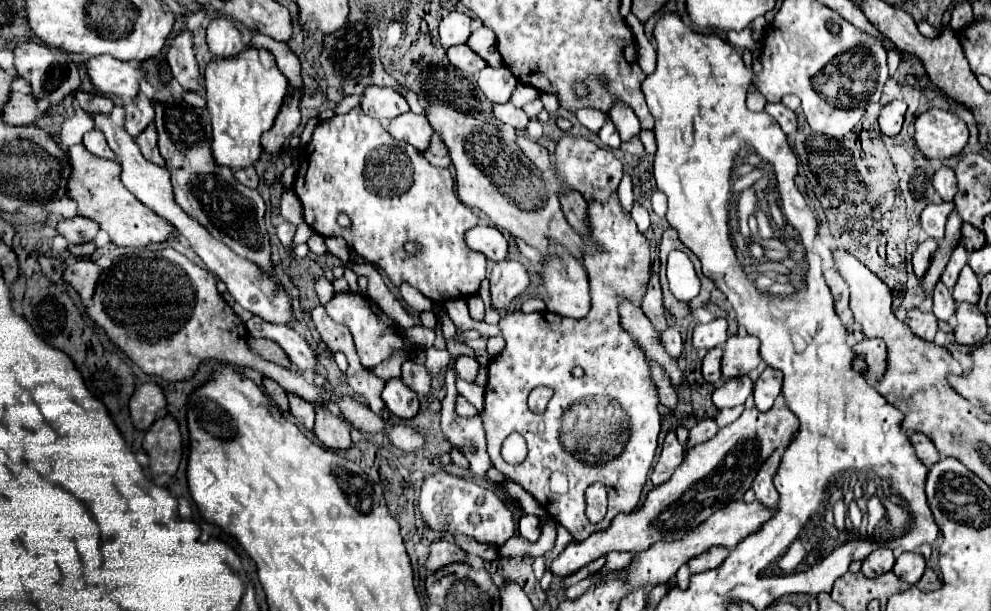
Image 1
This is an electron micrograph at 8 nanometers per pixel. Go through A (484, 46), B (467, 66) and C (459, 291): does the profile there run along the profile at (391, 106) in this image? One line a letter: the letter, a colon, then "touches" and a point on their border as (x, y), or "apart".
A: apart
B: apart
C: touches (369, 115)

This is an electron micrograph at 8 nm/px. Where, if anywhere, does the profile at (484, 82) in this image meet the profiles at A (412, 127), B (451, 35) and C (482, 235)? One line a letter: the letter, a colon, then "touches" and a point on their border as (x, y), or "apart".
A: apart
B: apart
C: apart

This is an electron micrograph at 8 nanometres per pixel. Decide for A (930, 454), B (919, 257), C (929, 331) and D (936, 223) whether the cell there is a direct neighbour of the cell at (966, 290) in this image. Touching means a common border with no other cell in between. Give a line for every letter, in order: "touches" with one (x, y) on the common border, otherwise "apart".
A: apart
B: apart
C: apart
D: apart

